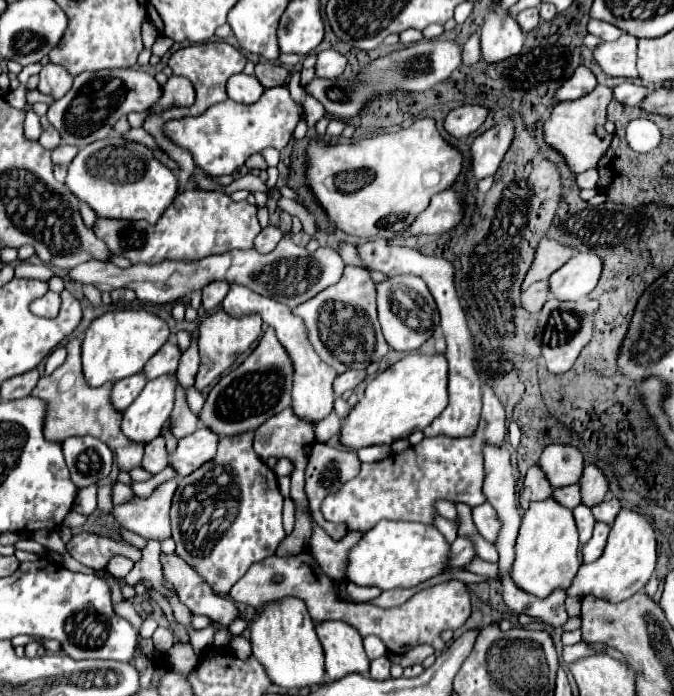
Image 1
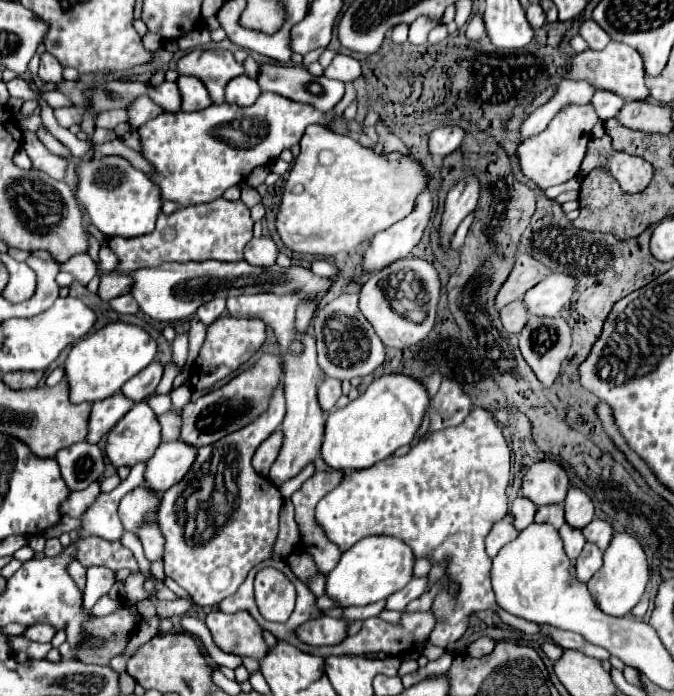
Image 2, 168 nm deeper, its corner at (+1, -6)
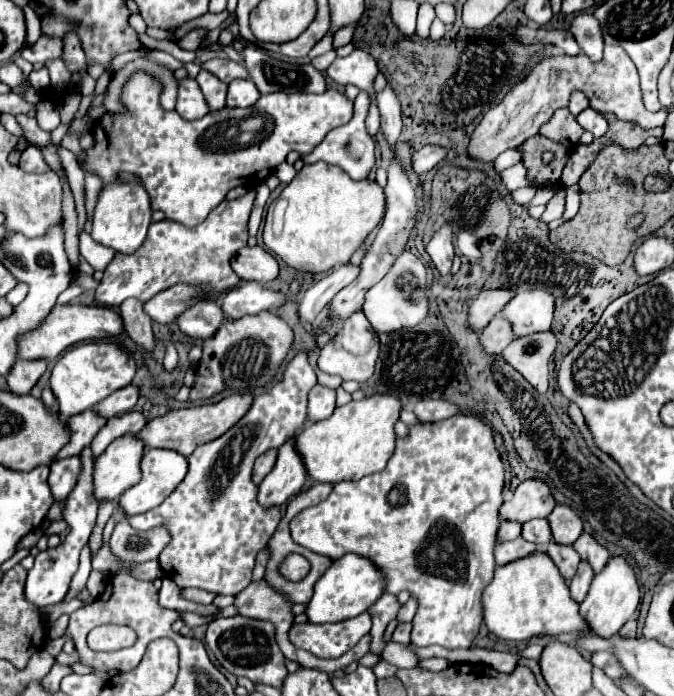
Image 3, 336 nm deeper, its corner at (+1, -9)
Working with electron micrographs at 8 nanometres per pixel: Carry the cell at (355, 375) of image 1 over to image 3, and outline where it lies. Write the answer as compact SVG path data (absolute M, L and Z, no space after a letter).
M316 384L310 394L308 394L308 420L310 422L320 422L332 416L336 408L336 392L332 388Z

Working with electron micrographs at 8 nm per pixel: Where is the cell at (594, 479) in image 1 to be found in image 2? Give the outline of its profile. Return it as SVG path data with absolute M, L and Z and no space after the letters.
M572 487L564 499L566 509L566 523L572 527L584 527L588 521L594 519L594 503L588 495L584 495L582 489Z

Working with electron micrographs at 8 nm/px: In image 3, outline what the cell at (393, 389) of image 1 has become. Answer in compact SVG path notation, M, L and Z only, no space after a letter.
M374 394L360 402L348 402L336 408L326 420L304 426L296 436L296 452L302 456L306 474L314 482L336 484L342 480L360 480L384 470L396 446L394 424L400 416L400 402L388 394Z

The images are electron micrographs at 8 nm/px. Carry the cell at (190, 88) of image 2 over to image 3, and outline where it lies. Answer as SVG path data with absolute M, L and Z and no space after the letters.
M200 70L200 74L196 76L196 82L200 84L210 110L220 110L226 106L226 86L222 80L218 80L214 74L210 74L208 70Z

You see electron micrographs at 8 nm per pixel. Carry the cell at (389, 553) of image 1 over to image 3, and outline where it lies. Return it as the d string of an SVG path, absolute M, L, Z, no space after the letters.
M346 554L344 558L332 562L332 566L320 576L314 586L314 596L306 606L308 622L312 624L326 624L326 622L342 622L366 612L376 598L384 594L384 578L380 578L380 570L368 564L366 558L356 554Z

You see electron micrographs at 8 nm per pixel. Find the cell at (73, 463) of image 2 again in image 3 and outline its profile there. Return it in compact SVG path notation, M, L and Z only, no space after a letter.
M78 456L64 458L60 462L50 464L48 484L50 484L50 490L52 490L54 502L64 500L72 492L72 486L76 484L78 474L80 474L80 458Z

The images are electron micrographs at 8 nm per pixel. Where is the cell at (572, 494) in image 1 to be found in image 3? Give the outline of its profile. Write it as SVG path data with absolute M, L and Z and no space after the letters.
M544 518L542 520L532 520L532 522L524 522L520 536L526 542L534 542L534 544L540 544L540 546L546 546L552 540L548 520L544 520Z

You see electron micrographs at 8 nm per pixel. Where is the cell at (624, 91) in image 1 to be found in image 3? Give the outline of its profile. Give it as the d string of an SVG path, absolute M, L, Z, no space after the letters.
M592 108L582 110L582 112L576 116L576 122L580 122L580 126L582 126L586 132L590 132L594 138L600 138L600 136L606 134L606 130L608 130L606 118L604 118L600 112L592 110Z

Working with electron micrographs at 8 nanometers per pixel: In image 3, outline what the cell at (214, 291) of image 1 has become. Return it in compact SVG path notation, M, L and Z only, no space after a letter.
M212 300L196 302L176 318L178 328L194 340L212 338L222 322L224 322L224 312L220 304Z

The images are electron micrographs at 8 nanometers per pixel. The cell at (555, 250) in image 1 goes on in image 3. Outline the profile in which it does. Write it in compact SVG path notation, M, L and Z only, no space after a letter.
M510 290L480 292L468 310L468 328L482 330L496 314L500 314L500 310L506 306L508 298L512 298Z

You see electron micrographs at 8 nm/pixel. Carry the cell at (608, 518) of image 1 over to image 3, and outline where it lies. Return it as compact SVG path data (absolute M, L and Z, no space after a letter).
M582 534L572 546L580 554L580 560L586 560L592 566L594 574L598 574L610 560L608 550L604 546L600 546L590 534Z

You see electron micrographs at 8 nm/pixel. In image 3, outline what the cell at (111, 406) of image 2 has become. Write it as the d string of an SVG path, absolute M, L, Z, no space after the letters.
M86 410L78 416L72 416L66 420L66 428L70 432L70 442L56 454L54 460L62 460L68 456L78 456L80 450L92 442L92 438L98 434L98 430L106 424L106 418L100 418L92 410Z

